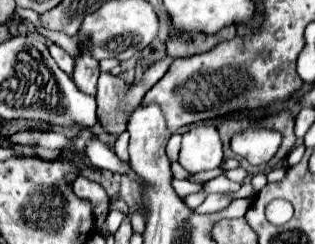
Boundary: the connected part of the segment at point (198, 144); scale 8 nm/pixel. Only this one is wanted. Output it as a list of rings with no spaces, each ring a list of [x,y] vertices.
[[[192,125],[182,135],[182,149],[180,149],[180,165],[188,173],[216,169],[222,159],[222,147],[216,127],[212,125]]]

